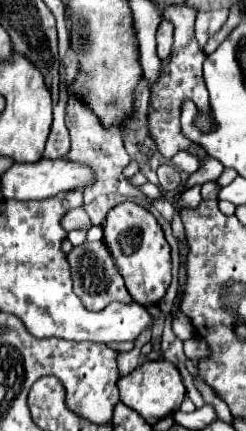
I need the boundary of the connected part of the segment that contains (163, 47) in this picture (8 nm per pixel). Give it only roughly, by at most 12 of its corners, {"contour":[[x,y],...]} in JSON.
{"contour":[[161,20],[157,28],[157,54],[169,56],[173,26]]}

